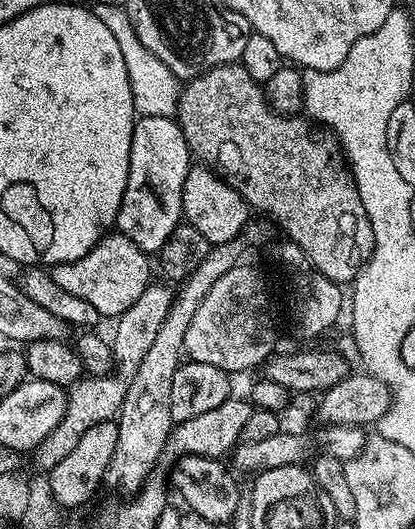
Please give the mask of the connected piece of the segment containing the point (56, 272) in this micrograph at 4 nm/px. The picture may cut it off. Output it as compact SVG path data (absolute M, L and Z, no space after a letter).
M103 234L99 238L98 244L92 247L86 255L81 255L75 263L59 263L52 271L56 285L60 289L64 289L64 293L68 293L72 297L80 297L80 301L88 301L88 305L96 308L99 316L102 317L106 317L106 315L111 315L111 317L123 315L129 307L136 305L140 293L144 293L144 289L150 286L152 282L150 263L146 260L149 259L147 252L141 251L127 235L113 234Z

